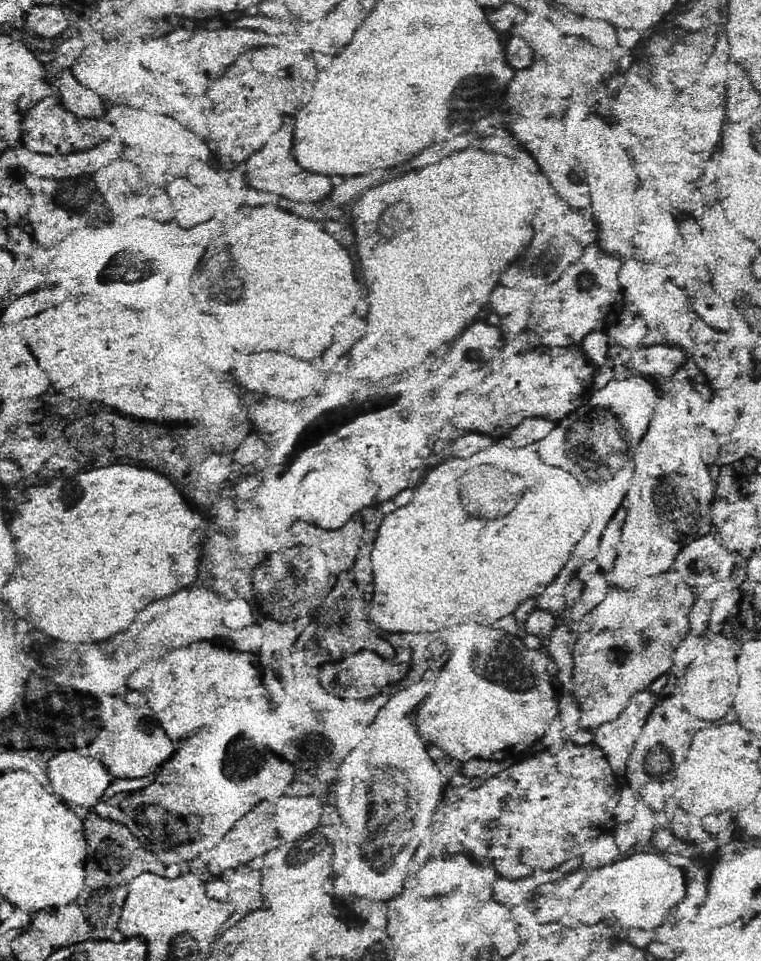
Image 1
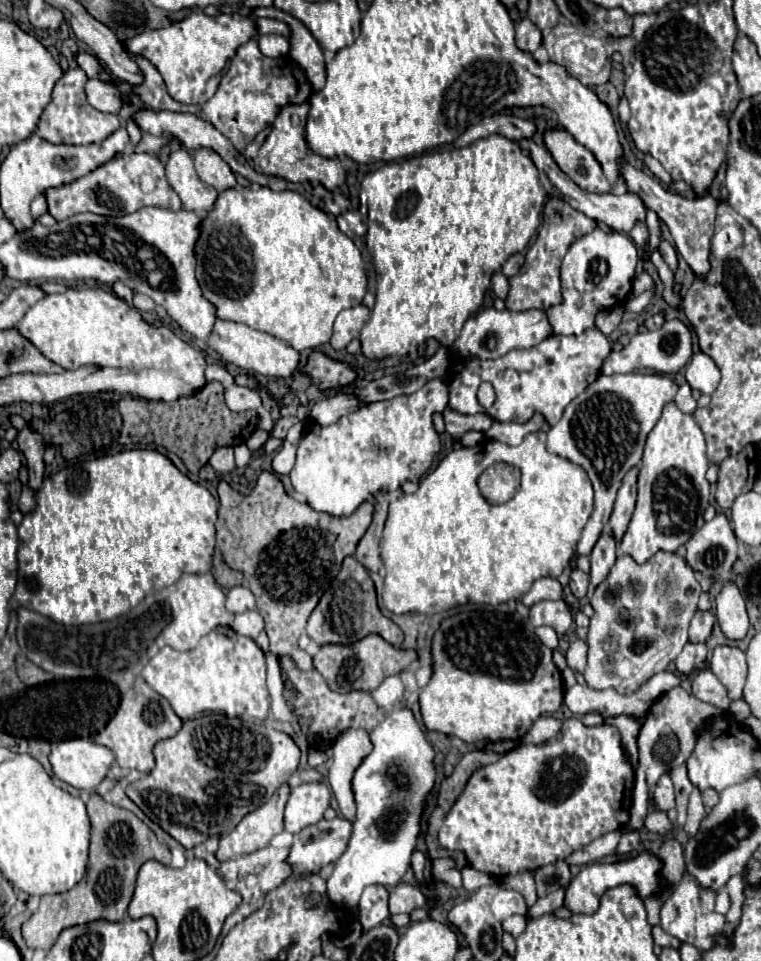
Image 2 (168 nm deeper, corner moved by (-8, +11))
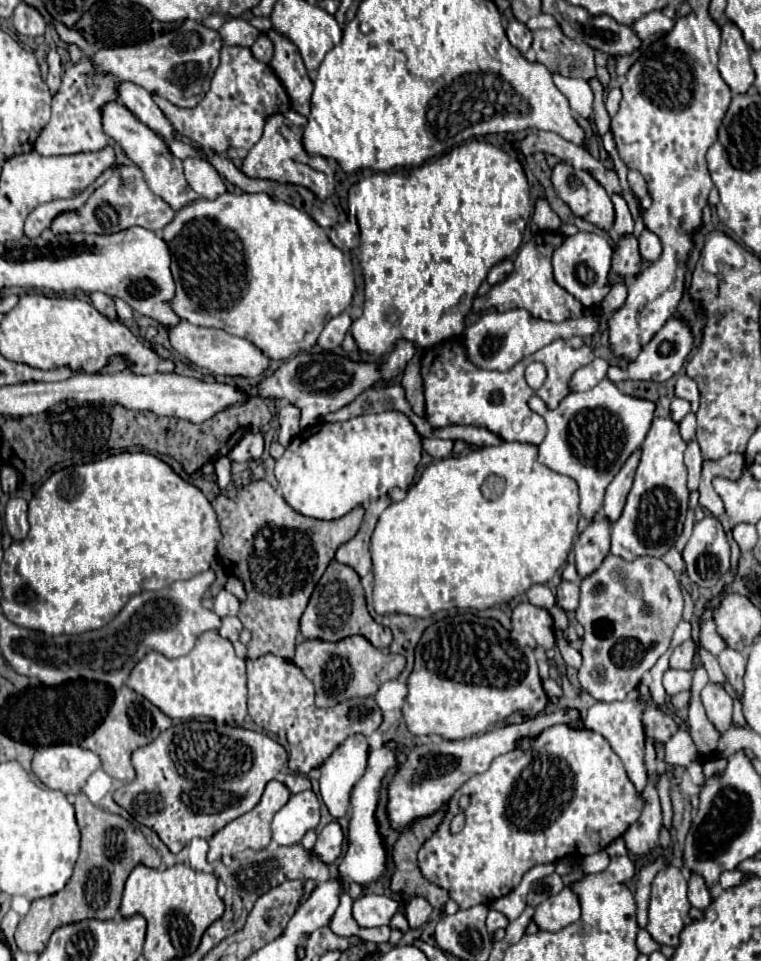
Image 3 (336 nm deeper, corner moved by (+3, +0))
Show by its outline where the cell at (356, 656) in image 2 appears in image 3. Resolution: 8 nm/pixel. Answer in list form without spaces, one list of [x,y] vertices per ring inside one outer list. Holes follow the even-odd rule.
[[[351,635],[349,639],[341,639],[337,643],[329,643],[329,641],[321,641],[321,639],[305,639],[297,645],[295,649],[295,657],[293,657],[293,663],[305,673],[305,677],[315,685],[315,705],[317,707],[331,707],[331,705],[337,705],[339,701],[345,701],[345,699],[351,699],[351,697],[369,697],[369,695],[375,695],[377,689],[389,681],[389,679],[395,679],[401,669],[405,667],[405,661],[403,657],[399,655],[391,655],[391,653],[385,653],[377,647],[373,647],[365,637],[361,635]]]

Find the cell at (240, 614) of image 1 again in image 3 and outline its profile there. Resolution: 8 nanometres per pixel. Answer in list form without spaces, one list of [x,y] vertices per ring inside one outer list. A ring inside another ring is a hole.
[[[219,591],[217,597],[213,599],[215,605],[213,605],[213,611],[219,615],[219,617],[225,617],[225,615],[237,615],[239,613],[239,601],[233,593],[229,591]]]

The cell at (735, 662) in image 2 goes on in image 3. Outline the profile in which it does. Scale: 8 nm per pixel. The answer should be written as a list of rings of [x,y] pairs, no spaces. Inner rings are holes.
[[[705,685],[701,691],[701,703],[705,707],[707,719],[719,733],[725,733],[733,725],[733,699],[719,685]]]

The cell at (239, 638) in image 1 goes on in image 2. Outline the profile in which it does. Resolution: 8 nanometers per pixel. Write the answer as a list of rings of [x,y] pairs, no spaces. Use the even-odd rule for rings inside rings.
[[[252,610],[252,612],[238,614],[232,628],[234,628],[234,632],[238,632],[242,636],[258,638],[258,634],[264,630],[264,620],[262,620],[262,616],[256,610]]]

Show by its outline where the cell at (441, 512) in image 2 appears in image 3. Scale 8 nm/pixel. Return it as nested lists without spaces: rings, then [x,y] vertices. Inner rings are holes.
[[[503,443],[499,447],[481,447],[463,457],[431,463],[421,473],[421,479],[409,487],[407,497],[399,503],[391,503],[381,513],[371,535],[375,611],[379,615],[405,613],[413,617],[431,617],[451,607],[489,609],[525,593],[535,583],[547,583],[567,561],[577,535],[579,503],[577,483],[541,465],[535,445]],[[483,473],[505,477],[507,489],[501,497],[483,497]]]

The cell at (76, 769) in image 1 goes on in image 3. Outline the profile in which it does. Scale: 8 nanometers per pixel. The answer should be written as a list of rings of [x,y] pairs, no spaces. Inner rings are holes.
[[[79,744],[39,746],[33,757],[33,773],[49,789],[79,793],[93,771],[101,767],[99,757]]]

